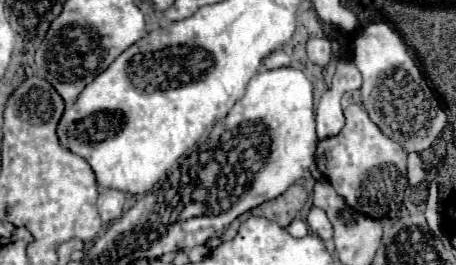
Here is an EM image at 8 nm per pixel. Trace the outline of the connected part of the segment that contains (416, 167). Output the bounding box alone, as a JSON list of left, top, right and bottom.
[408,152,426,186]

